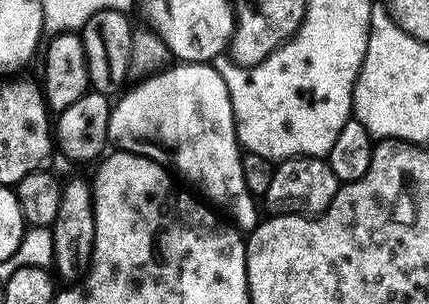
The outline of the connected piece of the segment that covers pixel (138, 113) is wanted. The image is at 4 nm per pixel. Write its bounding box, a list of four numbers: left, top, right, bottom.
[108,62,262,233]

